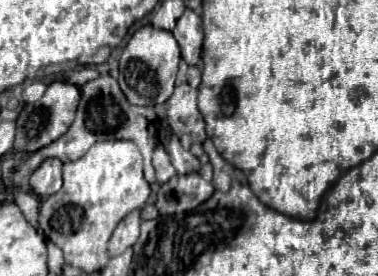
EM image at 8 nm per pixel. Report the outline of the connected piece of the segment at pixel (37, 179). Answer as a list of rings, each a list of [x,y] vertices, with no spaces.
[[[56,158],[44,160],[44,164],[30,176],[32,190],[38,196],[50,196],[62,188],[62,176],[60,176],[62,164]]]

